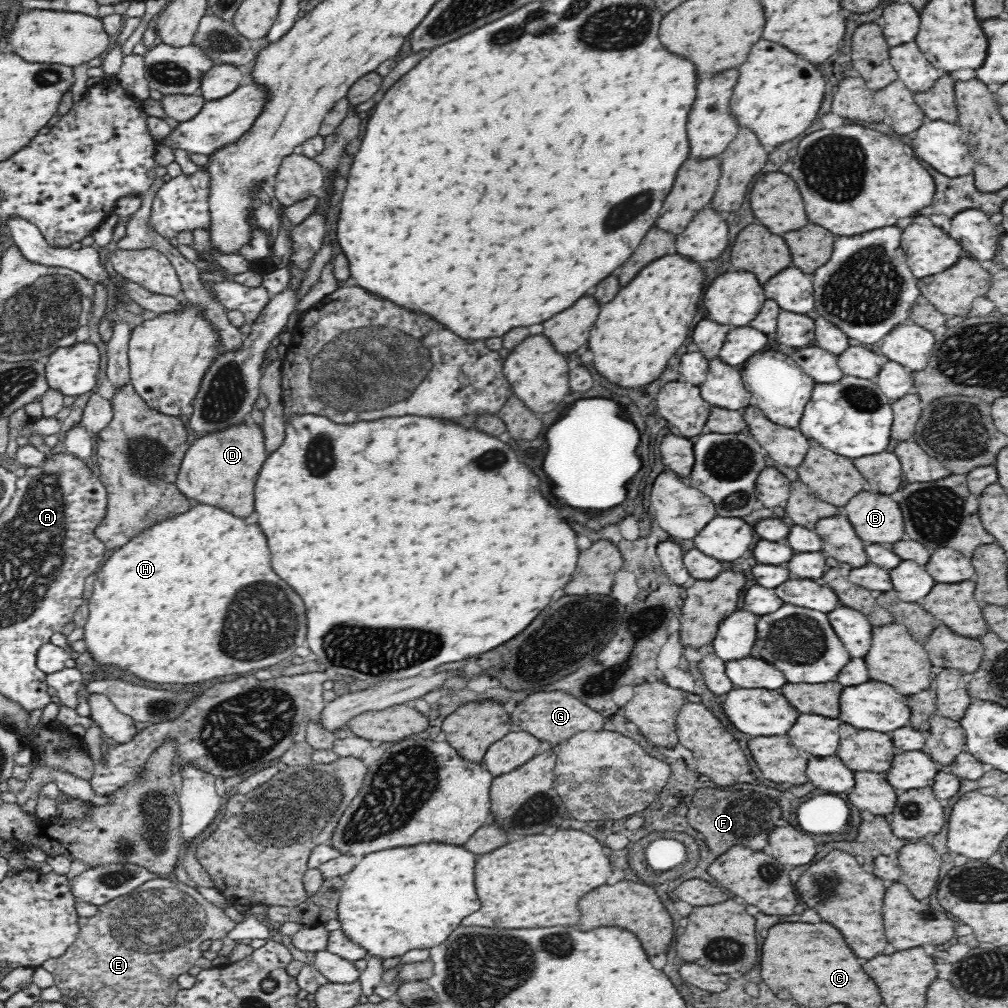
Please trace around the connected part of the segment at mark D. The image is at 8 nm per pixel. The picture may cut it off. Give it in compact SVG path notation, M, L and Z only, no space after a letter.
M251 421L224 432L208 434L196 439L186 451L177 476L177 488L193 504L220 507L236 514L236 518L250 516L254 512L254 492L250 490L258 478L258 468L262 468L268 456L263 430Z

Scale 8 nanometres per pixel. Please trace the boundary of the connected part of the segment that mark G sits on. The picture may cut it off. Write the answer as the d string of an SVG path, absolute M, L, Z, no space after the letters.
M536 691L516 705L511 714L512 729L534 735L541 742L548 742L553 748L567 741L573 734L590 731L602 731L604 717L588 705L566 692Z

